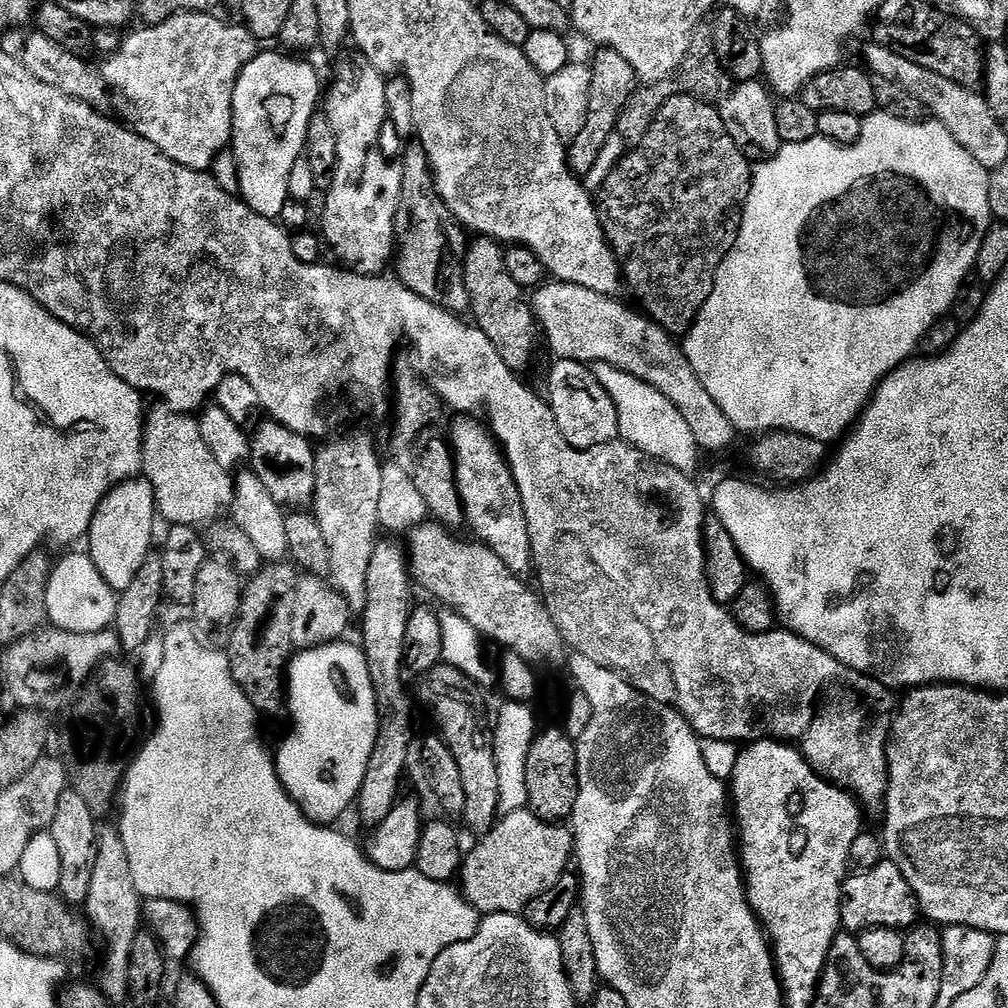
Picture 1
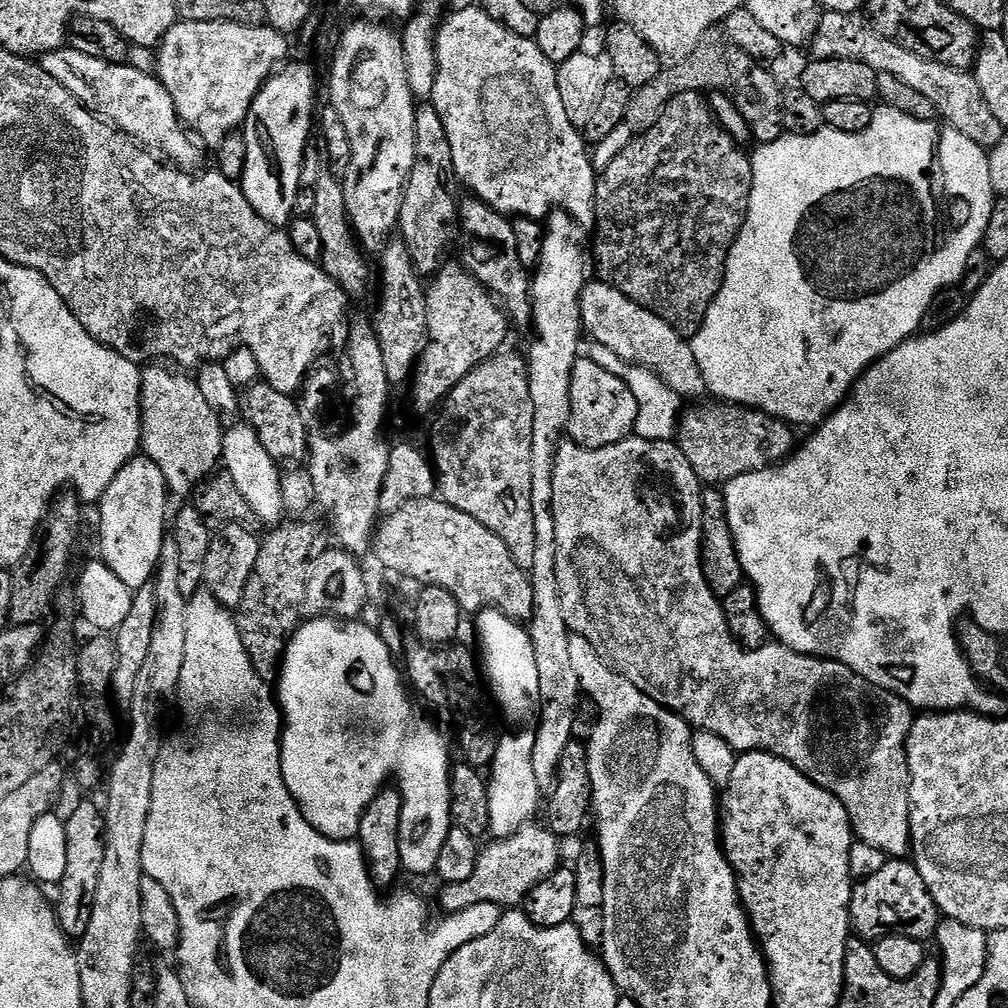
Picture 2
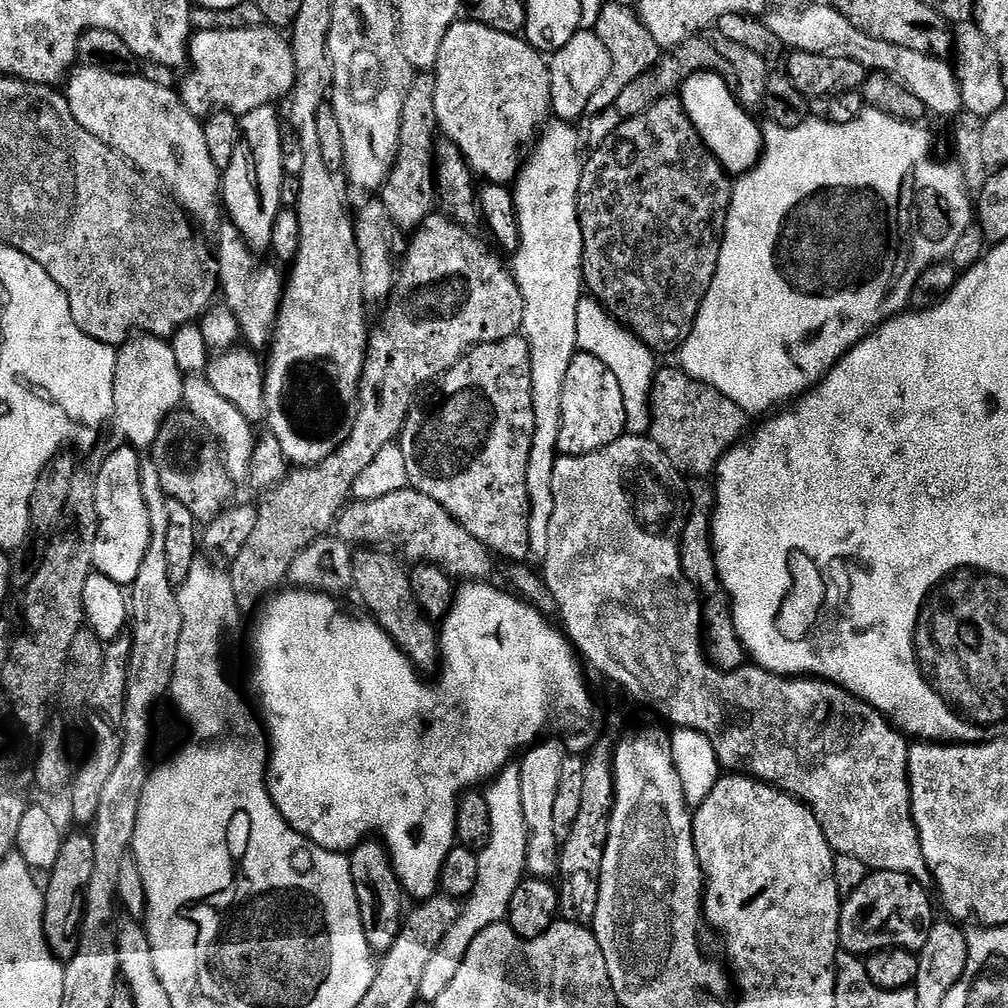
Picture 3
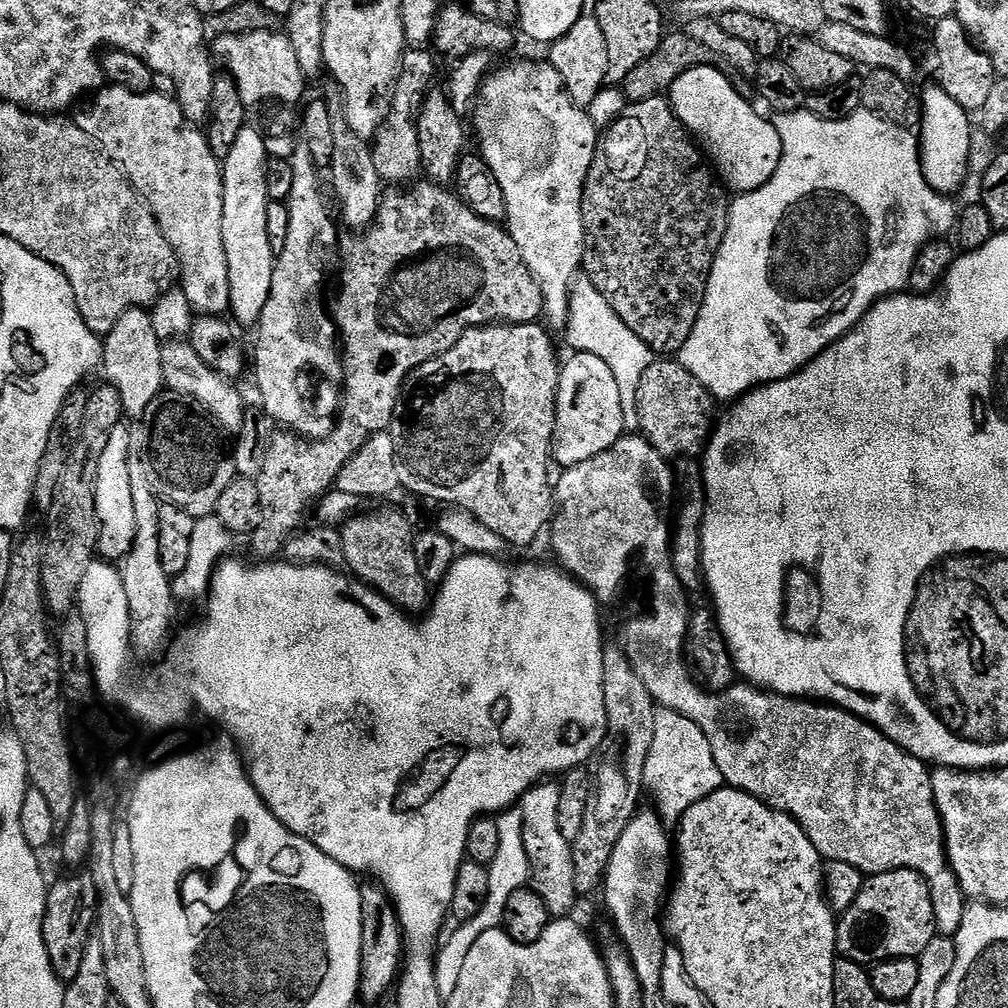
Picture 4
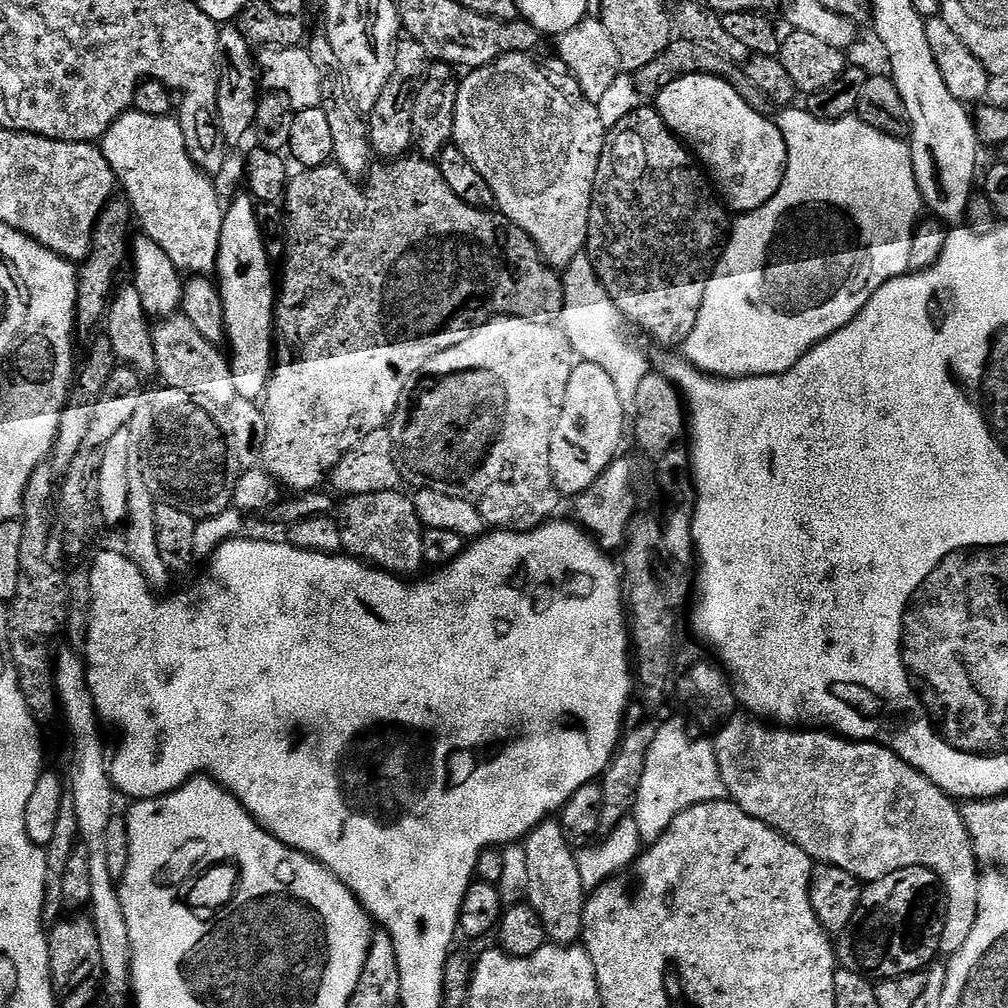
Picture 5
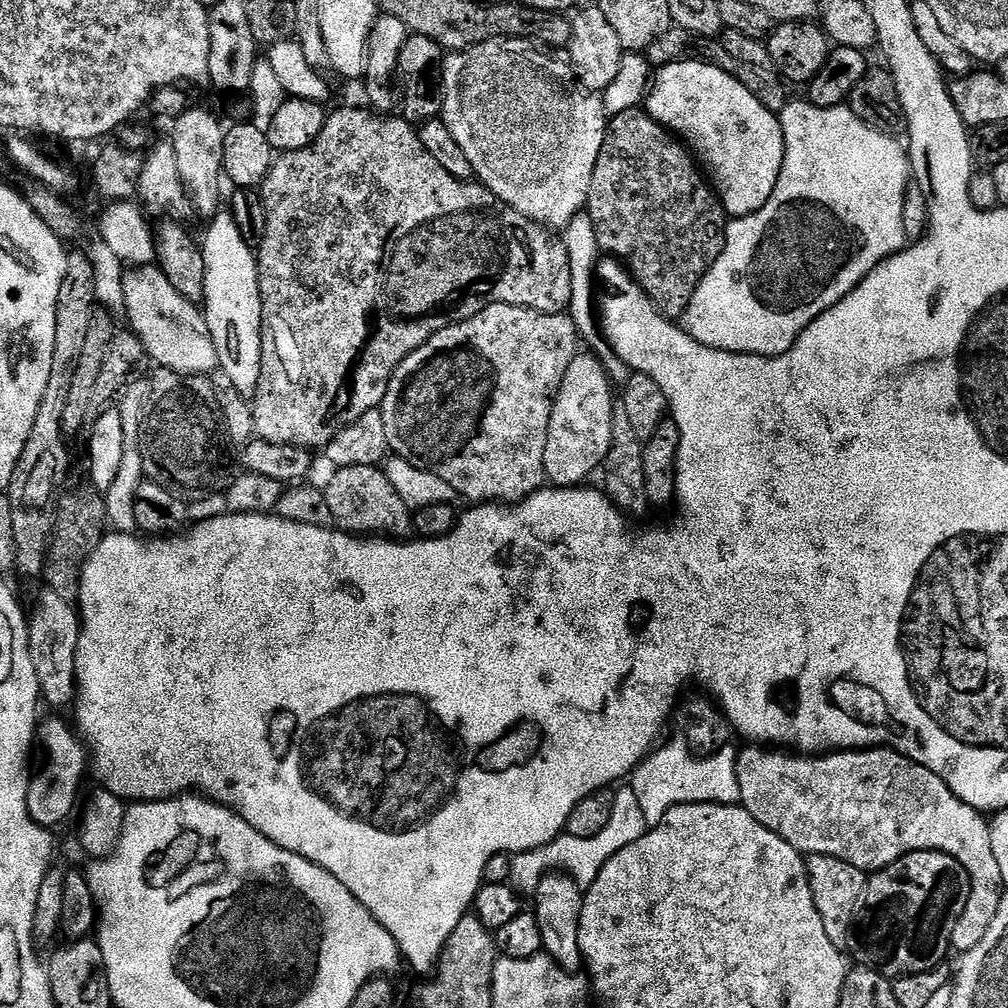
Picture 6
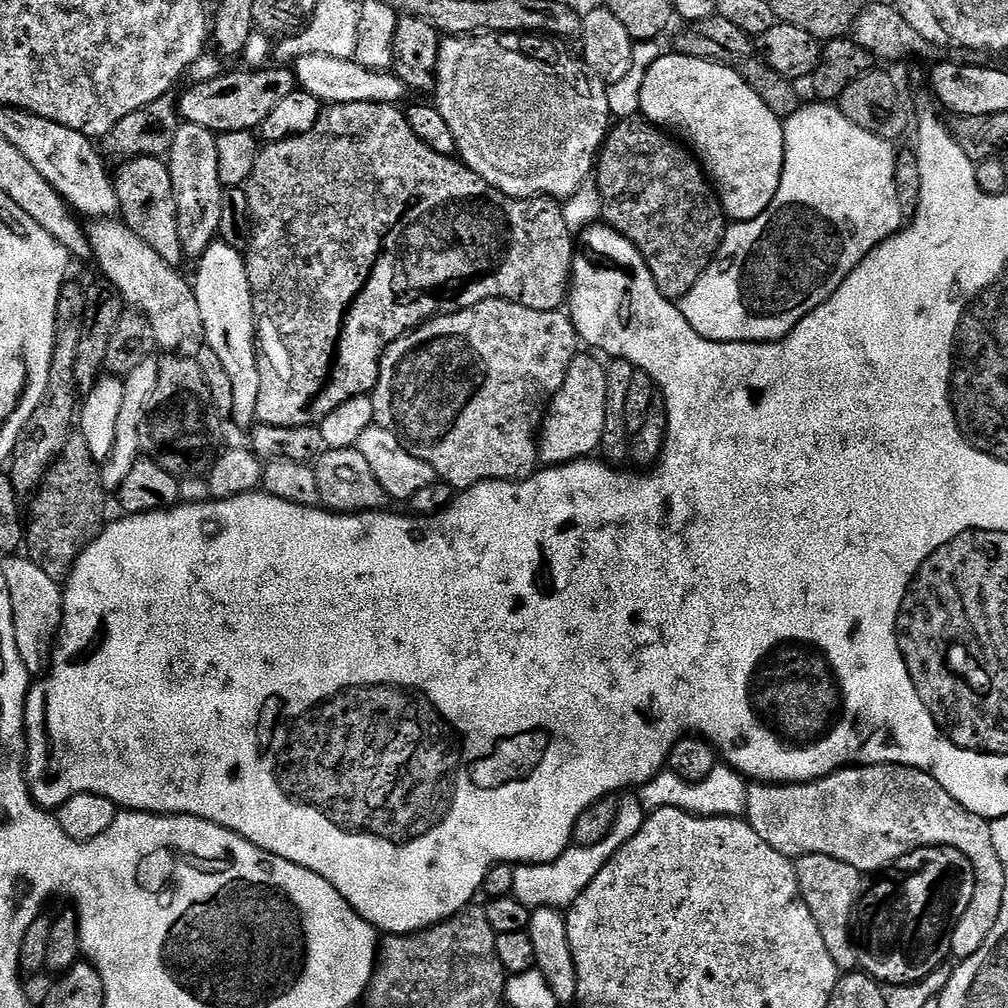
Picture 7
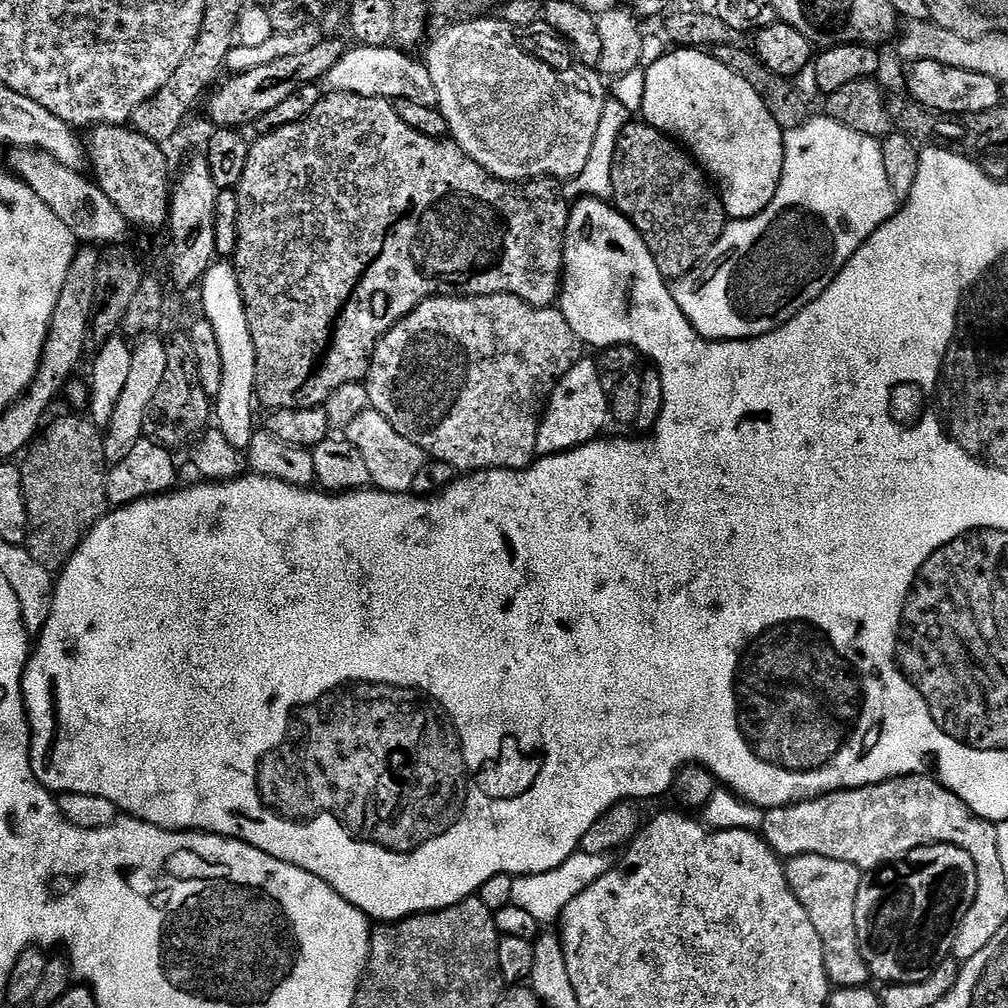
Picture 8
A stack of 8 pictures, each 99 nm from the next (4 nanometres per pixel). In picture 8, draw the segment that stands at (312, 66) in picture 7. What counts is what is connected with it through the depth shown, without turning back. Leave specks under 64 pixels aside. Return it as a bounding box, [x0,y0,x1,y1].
[326,45,438,108]

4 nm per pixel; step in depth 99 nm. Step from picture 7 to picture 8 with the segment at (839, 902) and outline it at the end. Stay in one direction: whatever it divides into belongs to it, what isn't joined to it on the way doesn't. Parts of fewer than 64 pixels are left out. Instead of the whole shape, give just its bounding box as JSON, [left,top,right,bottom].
[784,854,870,988]

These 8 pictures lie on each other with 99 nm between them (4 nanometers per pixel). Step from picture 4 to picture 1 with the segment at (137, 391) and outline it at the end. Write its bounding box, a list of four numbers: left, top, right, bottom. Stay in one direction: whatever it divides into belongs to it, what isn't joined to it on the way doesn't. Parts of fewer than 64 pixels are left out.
[143,403,236,527]

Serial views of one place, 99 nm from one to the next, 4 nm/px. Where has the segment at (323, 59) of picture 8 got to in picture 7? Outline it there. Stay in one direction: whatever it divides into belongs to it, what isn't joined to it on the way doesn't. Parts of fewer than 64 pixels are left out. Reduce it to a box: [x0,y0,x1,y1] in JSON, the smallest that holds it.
[177,66,297,135]

